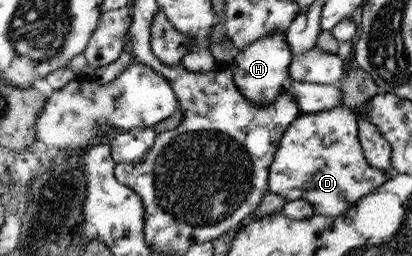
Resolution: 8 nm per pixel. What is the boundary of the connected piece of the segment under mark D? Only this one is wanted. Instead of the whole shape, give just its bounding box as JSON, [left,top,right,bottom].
[269,104,393,218]

